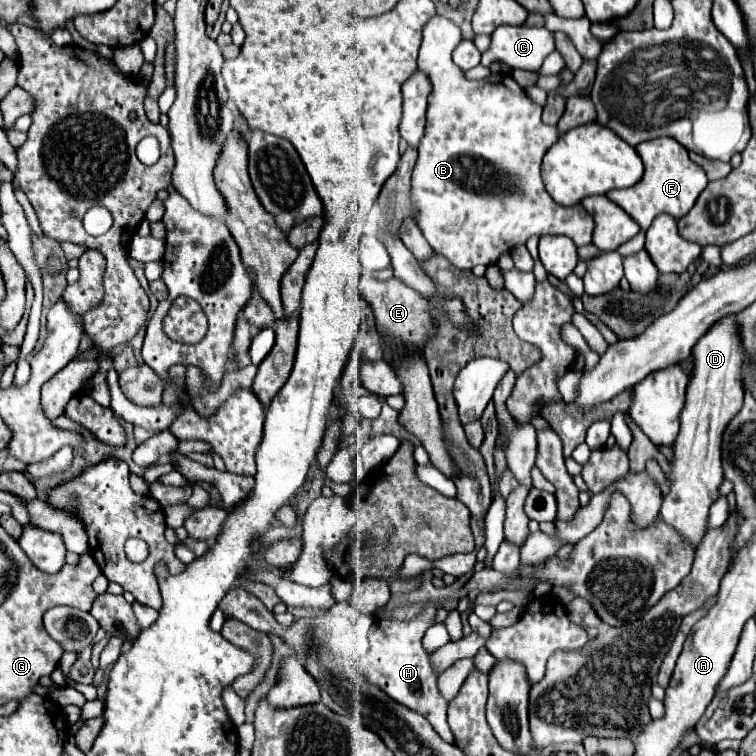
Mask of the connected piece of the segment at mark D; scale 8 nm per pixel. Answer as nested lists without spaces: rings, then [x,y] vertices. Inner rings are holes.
[[[735,315],[715,323],[713,329],[699,339],[691,355],[695,369],[687,387],[685,407],[681,411],[681,431],[673,443],[675,459],[671,461],[671,493],[663,497],[659,515],[665,523],[681,531],[681,535],[689,539],[689,545],[697,547],[705,535],[709,507],[719,497],[717,487],[723,481],[721,435],[729,423],[729,417],[737,415],[743,403],[743,349],[735,327]]]

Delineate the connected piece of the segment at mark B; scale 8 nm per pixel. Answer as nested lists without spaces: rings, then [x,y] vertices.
[[[435,15],[431,21],[427,21],[427,25],[423,27],[423,43],[419,49],[419,69],[429,77],[433,91],[429,95],[429,107],[427,107],[427,125],[425,125],[425,135],[419,143],[419,157],[413,169],[413,183],[411,183],[411,199],[413,205],[417,207],[417,225],[423,233],[423,237],[427,239],[427,243],[433,247],[435,253],[447,257],[455,267],[459,269],[473,269],[475,265],[495,265],[497,257],[503,251],[509,251],[511,247],[515,247],[517,243],[525,243],[531,235],[565,235],[569,239],[573,239],[573,243],[577,247],[589,245],[591,243],[591,233],[593,233],[593,219],[591,215],[581,207],[581,205],[571,205],[571,207],[563,207],[559,203],[555,203],[547,191],[543,191],[543,181],[541,181],[541,159],[547,153],[547,149],[559,139],[557,135],[557,127],[549,127],[541,121],[541,107],[535,105],[527,93],[515,83],[515,79],[511,75],[491,75],[487,79],[481,81],[471,81],[463,75],[463,71],[453,63],[451,53],[457,47],[457,43],[461,41],[461,31],[459,27],[449,21],[447,17],[439,17]]]

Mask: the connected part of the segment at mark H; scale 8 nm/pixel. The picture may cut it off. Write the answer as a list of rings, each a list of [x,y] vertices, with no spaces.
[[[428,606],[411,621],[395,621],[395,619],[376,621],[376,627],[373,629],[375,636],[368,637],[370,649],[361,660],[362,663],[359,663],[359,671],[369,679],[369,683],[381,687],[401,705],[421,713],[433,725],[433,729],[439,733],[443,741],[455,743],[455,737],[447,725],[447,701],[441,697],[437,689],[437,675],[433,675],[429,653],[421,645],[423,633],[434,624],[436,611],[437,608],[434,606]]]

